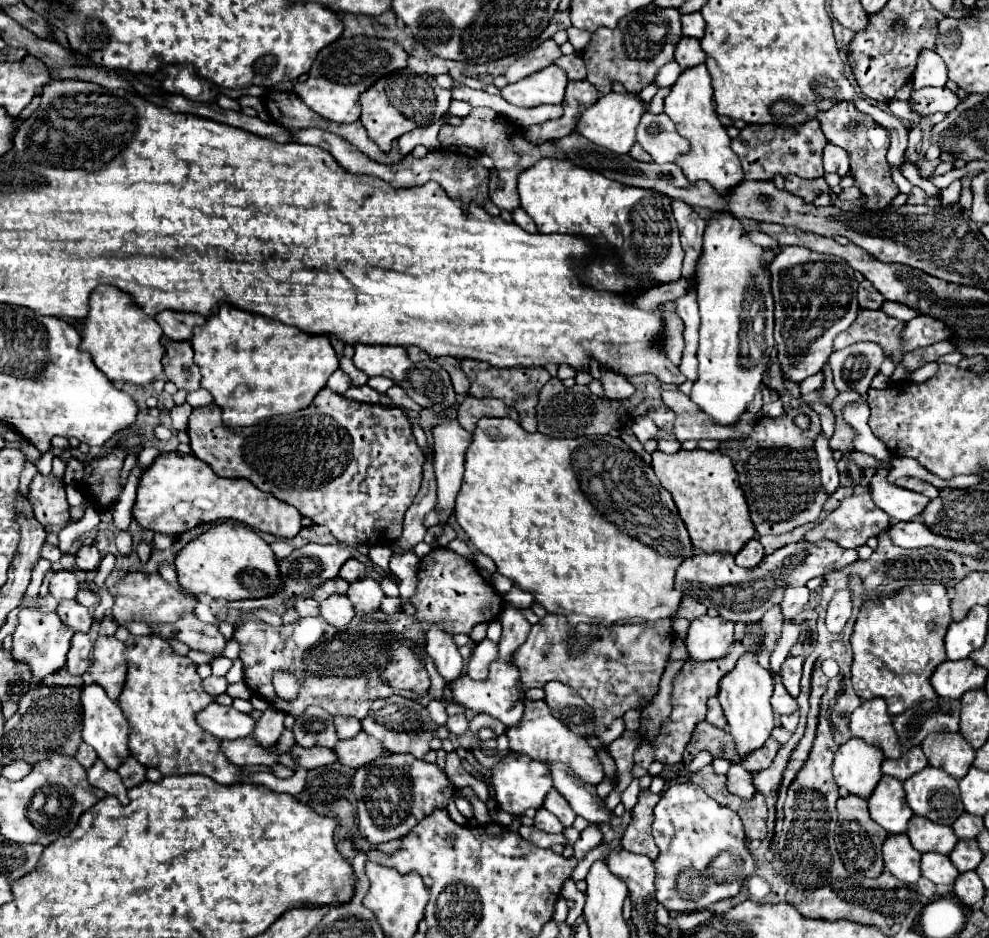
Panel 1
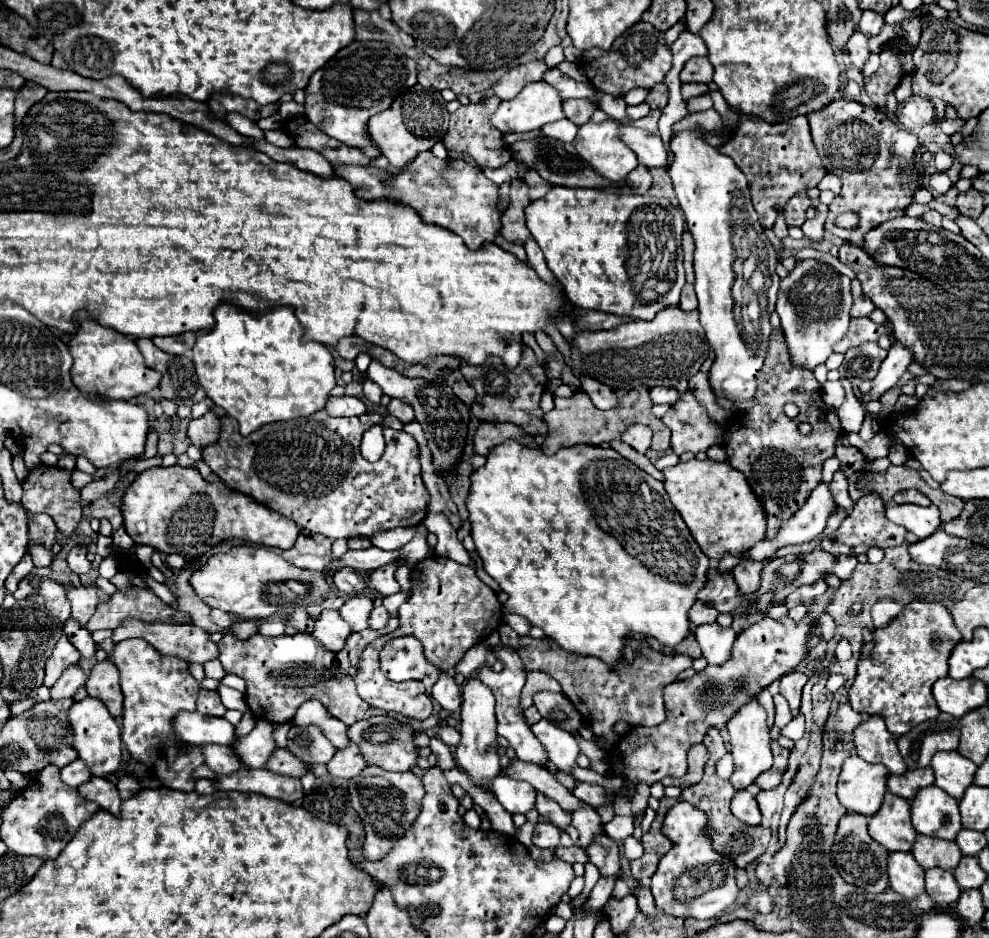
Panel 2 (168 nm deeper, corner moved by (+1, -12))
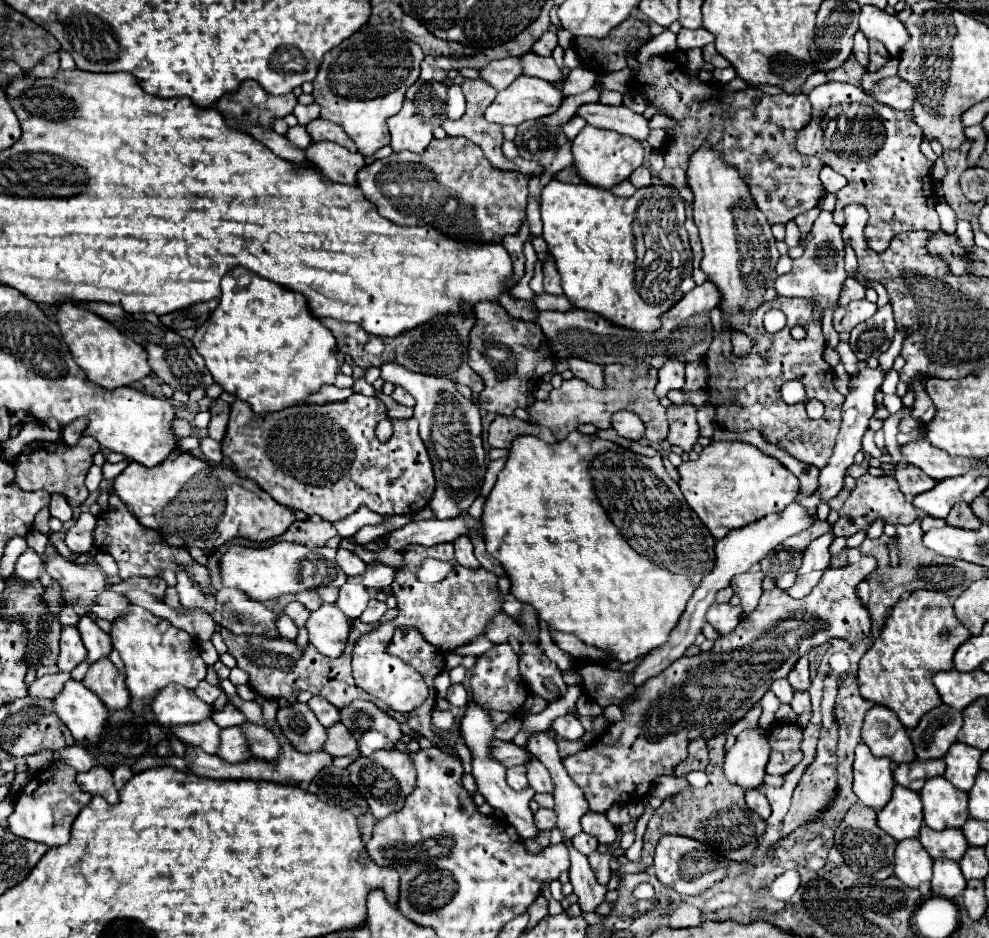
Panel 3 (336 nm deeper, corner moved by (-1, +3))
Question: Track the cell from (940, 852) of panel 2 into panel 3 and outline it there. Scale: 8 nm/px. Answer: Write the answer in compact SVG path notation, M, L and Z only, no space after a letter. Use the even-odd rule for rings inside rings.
M927 826L921 828L919 832L919 842L923 848L929 852L931 858L949 858L949 860L959 860L963 852L967 850L967 840L959 828L945 828L941 832L931 830Z

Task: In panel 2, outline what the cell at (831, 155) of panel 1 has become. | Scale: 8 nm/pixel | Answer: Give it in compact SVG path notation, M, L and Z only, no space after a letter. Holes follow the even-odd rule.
M827 173L823 179L821 179L821 183L817 185L821 191L823 189L829 189L829 191L833 191L833 193L839 193L841 191L841 183L839 183L839 177L835 177L835 175L831 175L831 173Z

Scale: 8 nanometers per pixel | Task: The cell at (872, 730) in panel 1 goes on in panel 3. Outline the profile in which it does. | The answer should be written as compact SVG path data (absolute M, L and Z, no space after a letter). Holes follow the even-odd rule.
M873 706L863 722L861 738L875 756L887 756L895 764L913 762L915 752L907 730L887 706Z

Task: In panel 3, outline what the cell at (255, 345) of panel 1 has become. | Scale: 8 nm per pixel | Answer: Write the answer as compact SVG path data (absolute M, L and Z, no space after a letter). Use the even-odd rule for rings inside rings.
M235 268L221 280L223 296L219 300L219 306L207 318L203 328L199 328L199 332L195 332L193 336L195 350L203 356L213 380L225 392L237 396L239 400L245 400L259 416L303 402L311 394L319 392L323 384L335 384L339 368L335 358L335 338L331 336L331 330L327 330L319 320L311 316L311 312L307 312L307 300L303 300L303 296L299 296L297 292L291 292L255 274L251 274L249 286L239 288L237 278L241 274L249 272L245 268Z

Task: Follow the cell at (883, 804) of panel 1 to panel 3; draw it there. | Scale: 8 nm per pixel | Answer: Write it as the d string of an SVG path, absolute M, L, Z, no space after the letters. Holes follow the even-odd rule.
M897 784L891 800L877 810L877 824L895 840L917 838L919 828L923 826L919 794Z

